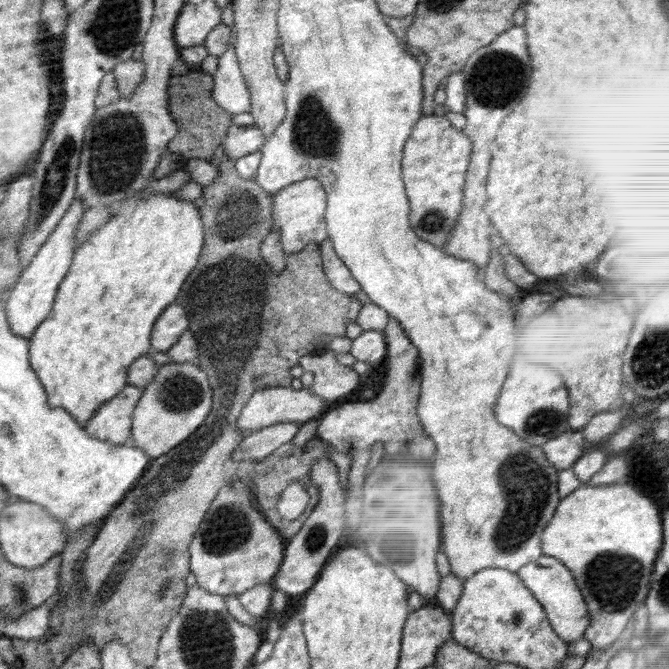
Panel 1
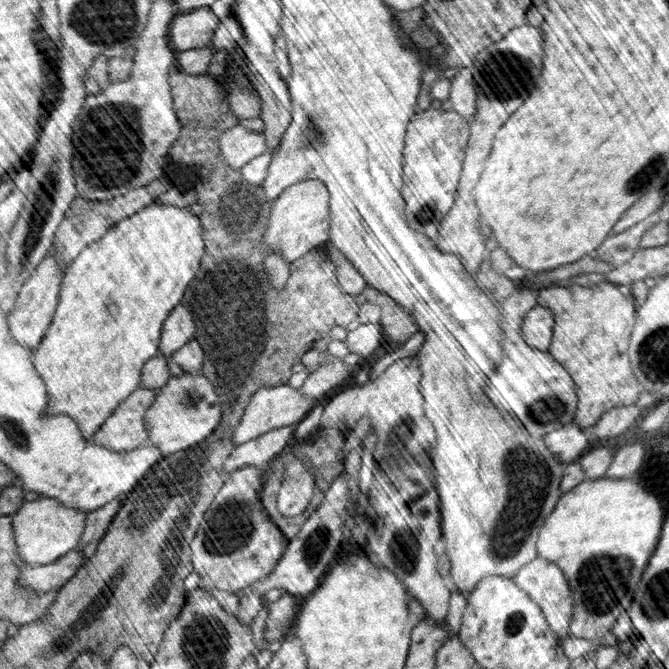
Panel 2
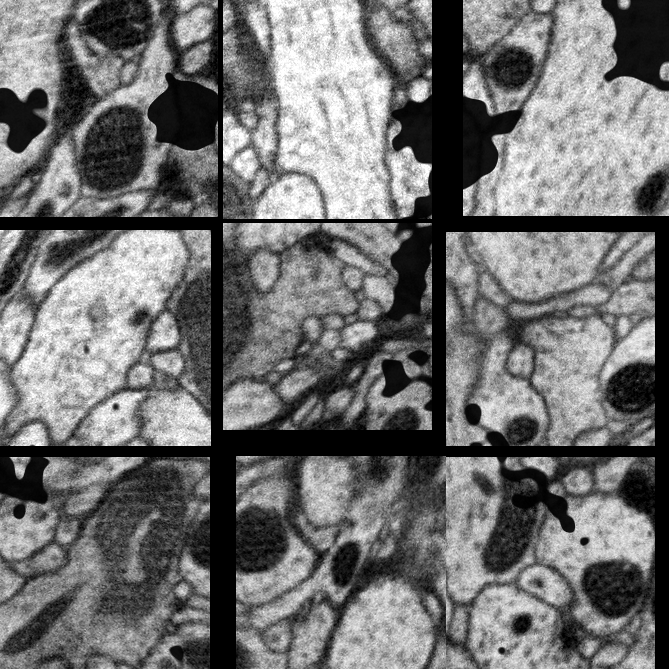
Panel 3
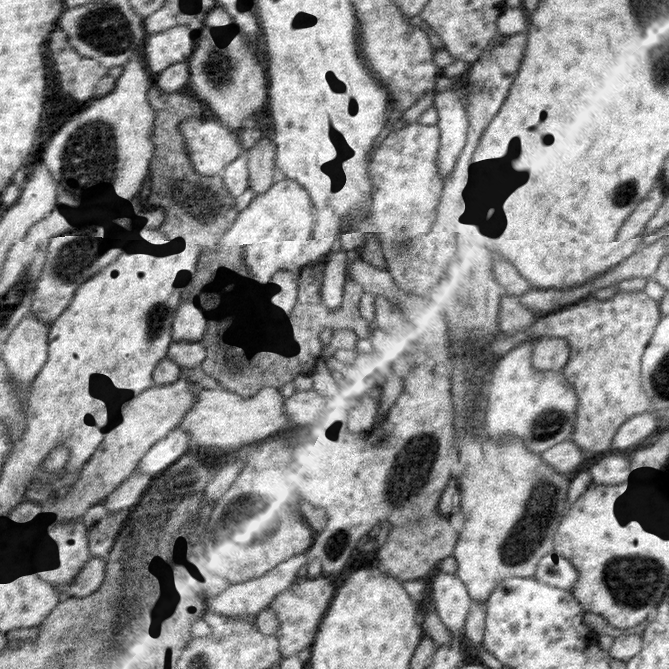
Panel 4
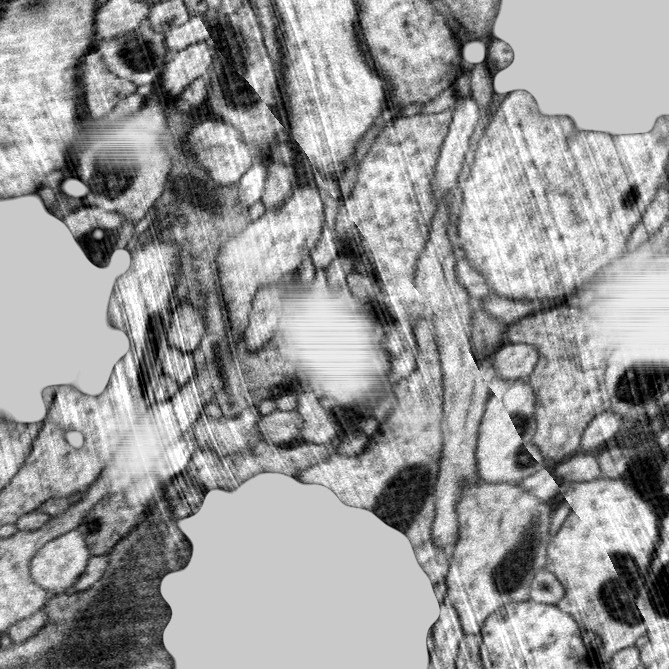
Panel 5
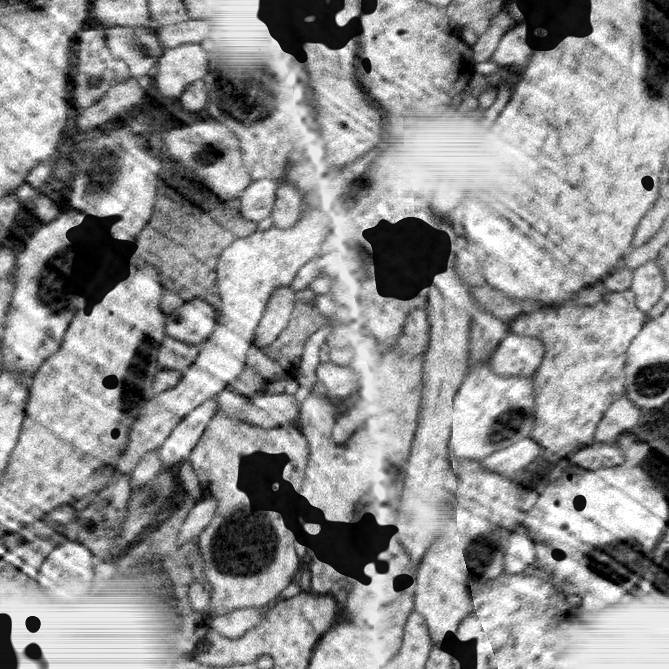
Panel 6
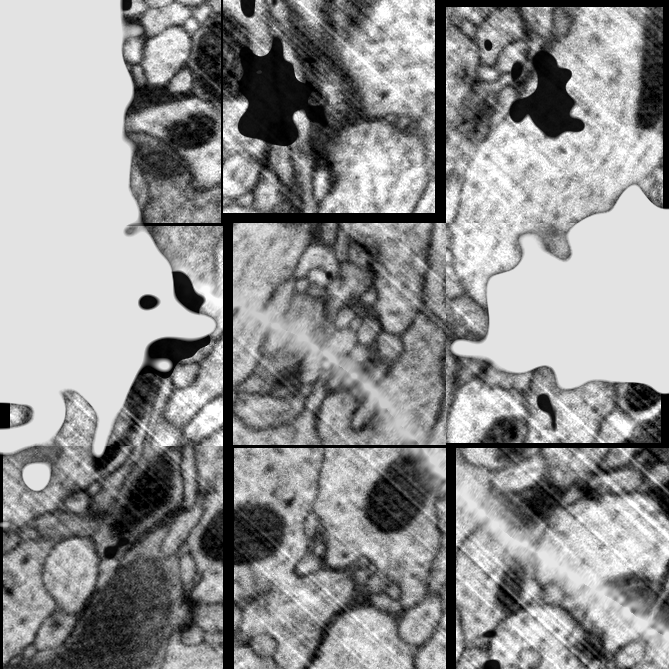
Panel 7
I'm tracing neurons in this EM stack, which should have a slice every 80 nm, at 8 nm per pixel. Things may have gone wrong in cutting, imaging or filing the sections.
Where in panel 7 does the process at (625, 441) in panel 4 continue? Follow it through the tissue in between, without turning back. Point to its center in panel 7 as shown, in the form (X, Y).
(616, 429)

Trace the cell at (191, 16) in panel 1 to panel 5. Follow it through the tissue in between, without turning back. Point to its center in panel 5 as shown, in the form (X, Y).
(184, 68)

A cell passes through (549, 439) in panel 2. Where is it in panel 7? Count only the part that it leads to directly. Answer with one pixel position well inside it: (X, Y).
(526, 474)

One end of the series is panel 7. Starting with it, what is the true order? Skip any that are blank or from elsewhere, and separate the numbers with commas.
7, 6, 5, 4, 3, 2, 1

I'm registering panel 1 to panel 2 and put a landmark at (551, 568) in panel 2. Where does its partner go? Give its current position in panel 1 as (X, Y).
(556, 568)

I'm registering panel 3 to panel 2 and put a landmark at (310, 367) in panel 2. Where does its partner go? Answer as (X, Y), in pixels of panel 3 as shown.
(301, 361)

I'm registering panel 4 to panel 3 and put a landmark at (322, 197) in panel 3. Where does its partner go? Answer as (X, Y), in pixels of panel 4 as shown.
(312, 206)

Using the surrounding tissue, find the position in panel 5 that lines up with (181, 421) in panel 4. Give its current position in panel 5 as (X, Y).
(177, 438)

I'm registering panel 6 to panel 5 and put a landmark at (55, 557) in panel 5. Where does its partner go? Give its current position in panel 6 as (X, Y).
(57, 564)

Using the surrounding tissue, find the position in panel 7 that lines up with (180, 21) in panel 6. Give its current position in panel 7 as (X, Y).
(167, 2)

